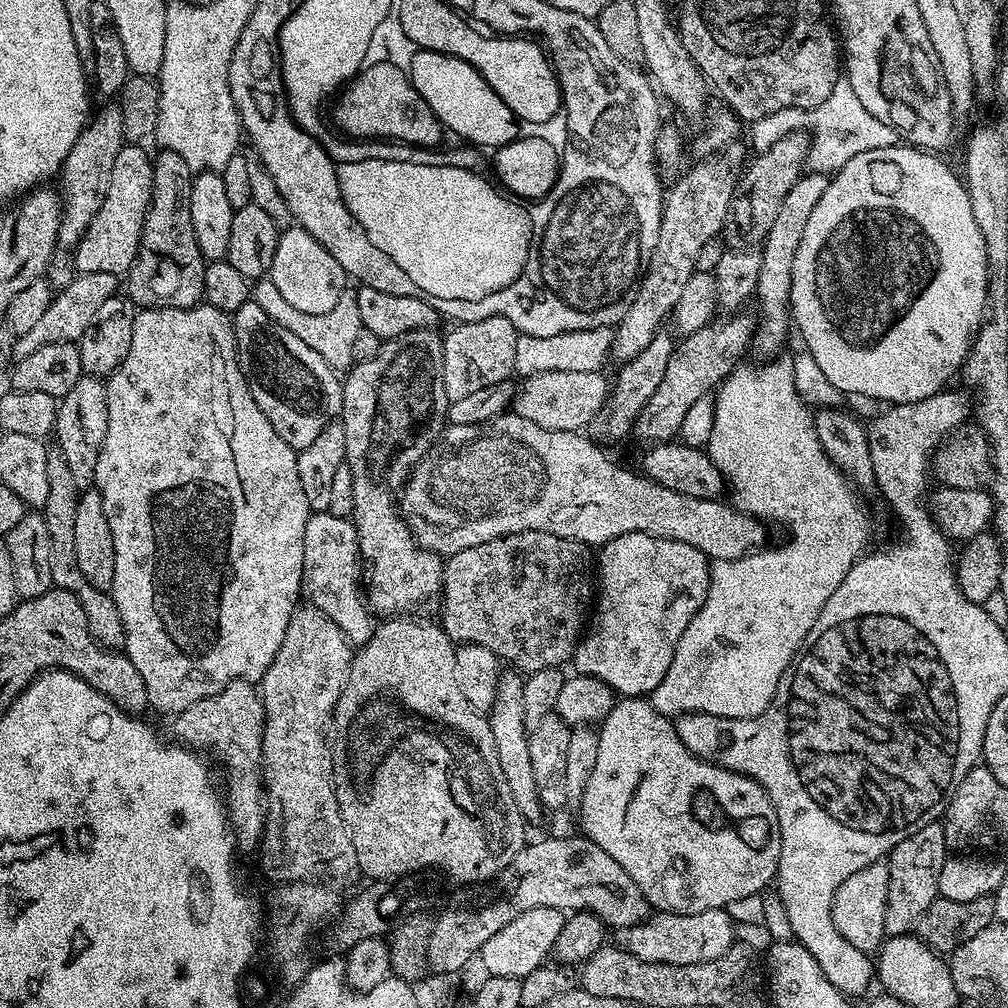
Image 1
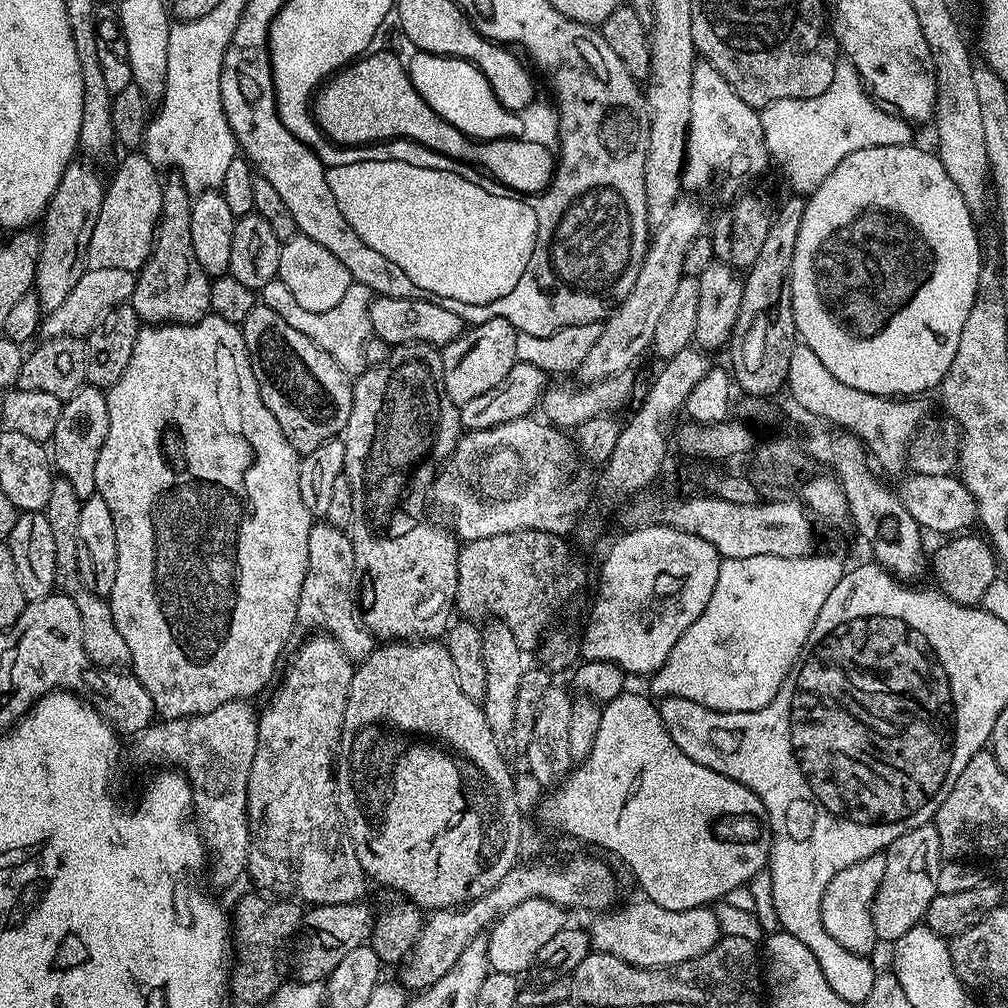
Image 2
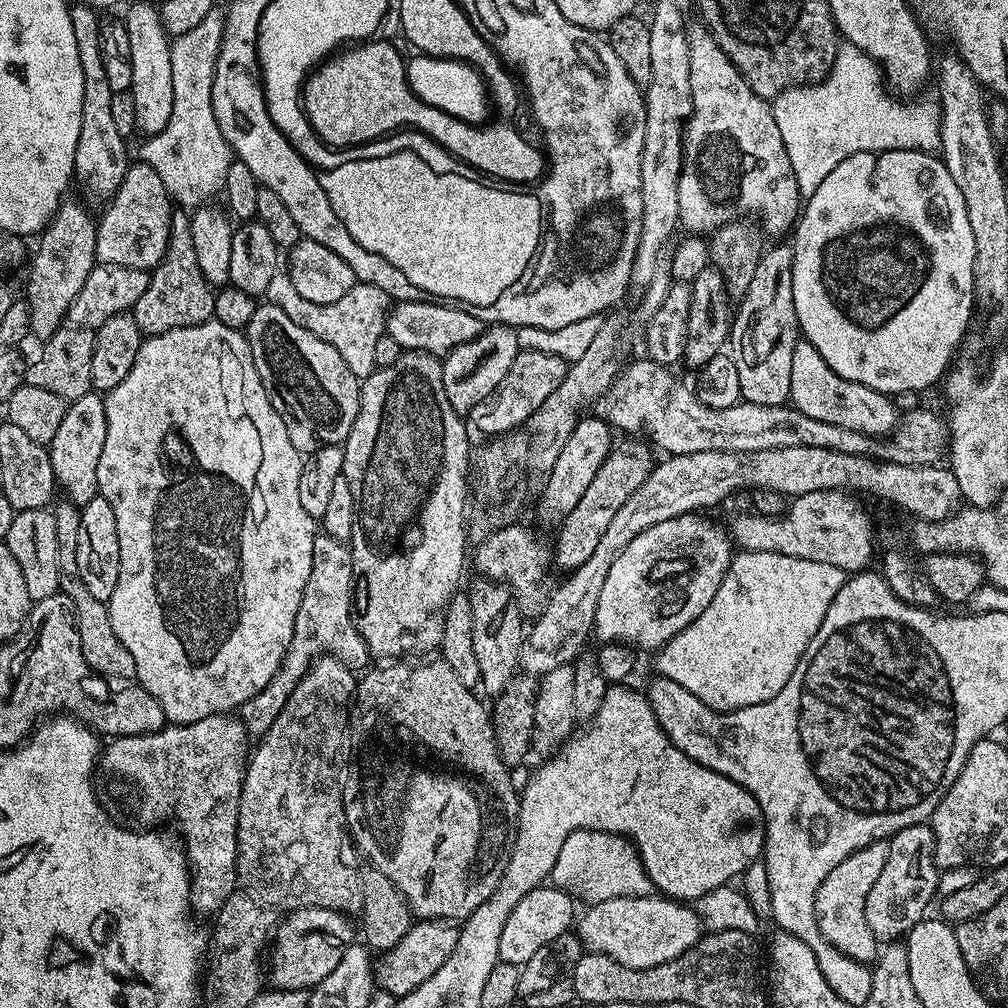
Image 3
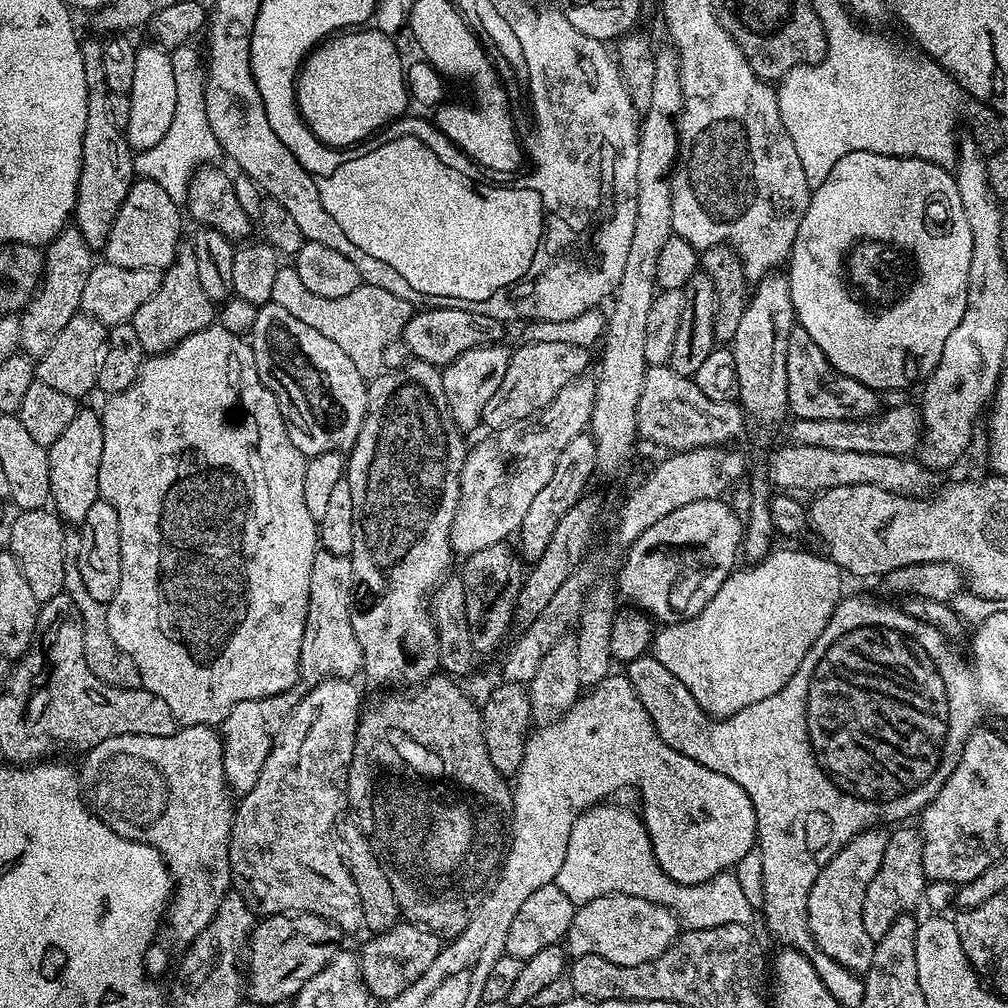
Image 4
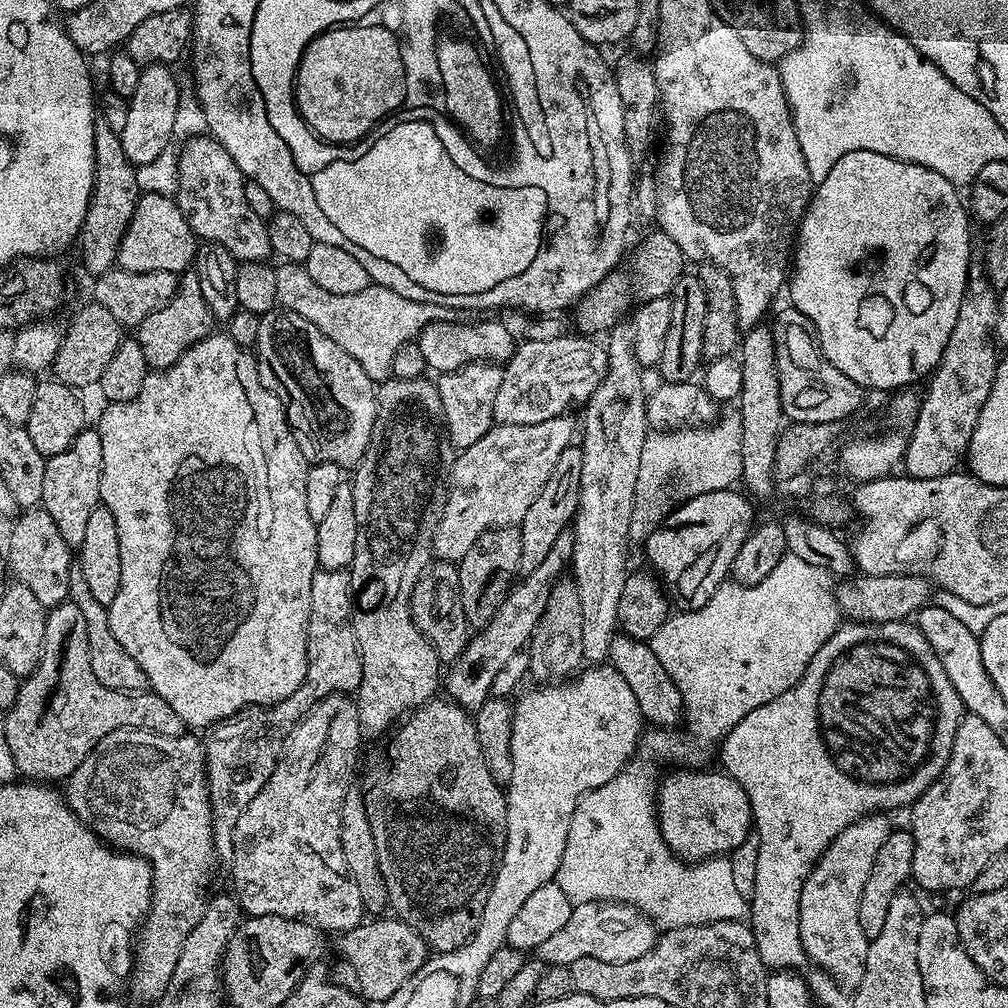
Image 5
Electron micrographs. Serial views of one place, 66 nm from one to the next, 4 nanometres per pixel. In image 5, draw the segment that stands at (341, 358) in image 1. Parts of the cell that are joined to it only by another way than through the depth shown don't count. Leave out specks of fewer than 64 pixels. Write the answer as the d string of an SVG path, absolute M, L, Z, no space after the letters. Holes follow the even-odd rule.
M281 263L276 268L276 277L277 305L285 312L298 314L298 318L306 318L306 322L314 322L330 342L338 342L338 346L366 370L373 382L383 382L392 376L394 354L400 346L415 341L427 324L451 320L454 316L453 309L402 298L402 294L381 284L369 283L368 288L358 290L358 294L330 294L330 290L322 290L322 286L310 278L303 264Z

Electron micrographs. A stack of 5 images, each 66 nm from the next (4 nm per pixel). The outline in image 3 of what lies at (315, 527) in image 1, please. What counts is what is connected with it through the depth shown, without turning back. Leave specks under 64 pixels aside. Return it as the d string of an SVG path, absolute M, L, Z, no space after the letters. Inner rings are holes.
M318 534L314 540L314 554L310 562L310 578L306 582L306 590L302 590L302 602L298 606L298 618L294 618L294 634L290 638L288 653L284 655L280 669L274 674L274 678L254 698L241 704L238 715L244 722L249 733L260 734L265 728L271 726L274 718L282 710L282 706L288 700L288 695L296 689L297 681L301 680L308 670L308 665L313 660L327 654L335 660L341 660L347 668L364 670L369 667L370 653L362 634L358 634L354 619L354 577L352 575L352 550L345 541L335 540L333 536Z

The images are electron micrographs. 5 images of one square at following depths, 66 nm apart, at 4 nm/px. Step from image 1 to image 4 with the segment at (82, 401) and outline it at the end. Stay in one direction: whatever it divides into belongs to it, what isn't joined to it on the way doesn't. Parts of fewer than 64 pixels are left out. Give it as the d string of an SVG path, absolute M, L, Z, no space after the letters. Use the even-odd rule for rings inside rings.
M81 407L66 430L62 430L58 442L47 448L50 462L50 504L61 521L68 526L84 523L90 506L100 499L98 466L102 466L102 438L106 430L100 421L99 411Z

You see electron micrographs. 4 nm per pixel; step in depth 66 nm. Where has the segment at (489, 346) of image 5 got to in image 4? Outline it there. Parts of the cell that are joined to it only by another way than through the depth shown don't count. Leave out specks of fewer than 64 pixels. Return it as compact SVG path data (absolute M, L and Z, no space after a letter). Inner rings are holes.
M425 307L423 310L413 311L406 322L402 338L415 359L443 366L454 362L454 358L466 354L466 350L481 348L484 344L499 341L500 328L502 328L501 321L482 314L474 314L470 310Z

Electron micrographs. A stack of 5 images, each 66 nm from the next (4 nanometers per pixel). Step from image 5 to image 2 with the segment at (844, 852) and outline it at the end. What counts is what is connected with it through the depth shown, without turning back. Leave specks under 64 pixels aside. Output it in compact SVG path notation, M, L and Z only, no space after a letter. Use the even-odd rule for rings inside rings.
M879 855L870 856L838 870L822 894L822 926L826 926L826 932L834 938L834 942L859 956L868 956L878 947L872 921L872 899L876 897L883 873L883 859Z

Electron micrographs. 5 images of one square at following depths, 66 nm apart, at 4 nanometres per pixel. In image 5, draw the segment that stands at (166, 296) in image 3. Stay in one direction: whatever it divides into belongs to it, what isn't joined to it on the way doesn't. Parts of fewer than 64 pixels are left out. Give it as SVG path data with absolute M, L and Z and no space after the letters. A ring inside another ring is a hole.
M189 270L179 277L176 293L170 302L163 304L158 310L146 314L142 322L135 325L134 338L142 346L142 354L146 358L149 369L159 370L174 366L190 346L213 335L214 321L210 314L210 306L206 306L206 298L202 298L202 286L198 274Z

